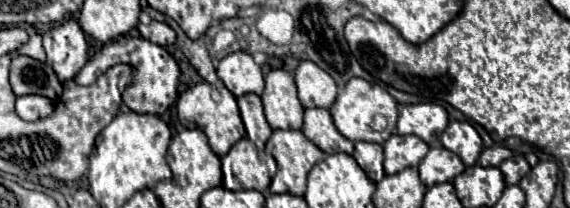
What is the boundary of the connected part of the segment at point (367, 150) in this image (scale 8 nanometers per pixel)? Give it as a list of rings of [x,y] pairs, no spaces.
[[[356,142],[356,152],[354,152],[354,160],[358,162],[358,166],[366,172],[366,176],[372,182],[380,182],[384,178],[384,152],[380,144],[372,144],[372,142]]]

